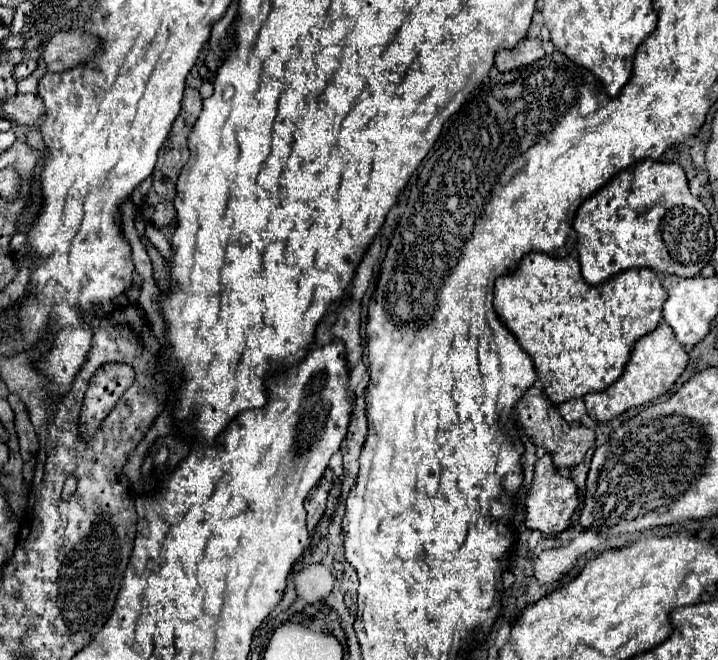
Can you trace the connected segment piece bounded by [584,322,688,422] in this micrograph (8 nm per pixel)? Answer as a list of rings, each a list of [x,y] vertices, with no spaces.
[[[660,322],[654,332],[642,336],[634,344],[632,356],[630,356],[622,376],[608,390],[590,392],[584,396],[588,416],[596,422],[606,422],[606,420],[612,420],[612,418],[624,414],[630,408],[652,402],[654,398],[672,390],[674,382],[680,378],[680,374],[686,370],[686,366],[688,366],[688,354],[674,338],[672,328],[668,328],[668,324],[664,324],[664,322]]]

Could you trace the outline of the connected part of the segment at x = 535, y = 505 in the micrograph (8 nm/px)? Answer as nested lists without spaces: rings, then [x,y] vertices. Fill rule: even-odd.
[[[544,454],[536,462],[534,484],[532,484],[532,490],[526,496],[526,526],[530,530],[540,530],[548,538],[556,536],[562,530],[570,528],[572,514],[578,510],[578,506],[580,506],[580,498],[578,498],[576,484],[572,482],[572,478],[566,478],[558,472],[550,454]]]

